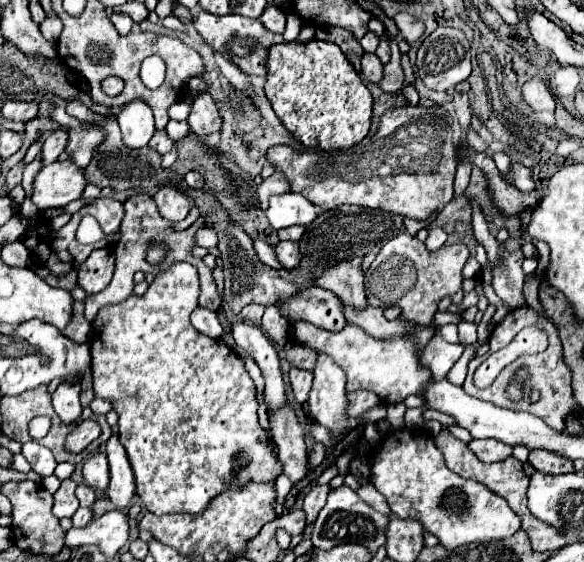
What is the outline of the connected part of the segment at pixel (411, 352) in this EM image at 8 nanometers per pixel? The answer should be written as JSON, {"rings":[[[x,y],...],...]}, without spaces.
{"rings":[[[295,321],[293,323],[295,341],[309,345],[315,351],[327,353],[345,373],[347,373],[347,391],[359,391],[367,389],[379,395],[385,403],[399,403],[405,401],[407,395],[419,393],[419,389],[427,383],[429,373],[423,369],[417,361],[417,345],[425,345],[427,339],[433,335],[429,327],[419,327],[413,339],[391,339],[391,341],[379,341],[367,335],[361,327],[347,323],[347,329],[339,333],[323,331],[309,321]]]}

